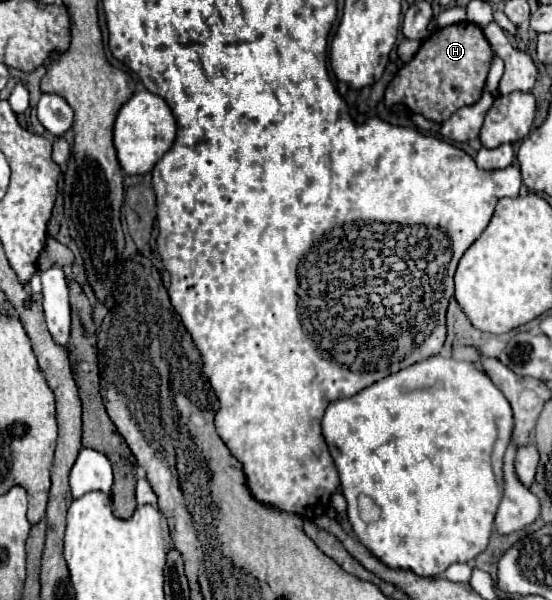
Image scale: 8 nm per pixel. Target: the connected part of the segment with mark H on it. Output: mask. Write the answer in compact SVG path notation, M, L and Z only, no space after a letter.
M456 23L436 29L386 87L386 107L406 105L412 113L420 113L436 123L446 121L454 111L474 105L486 85L486 75L492 63L492 49L482 29L474 23Z

